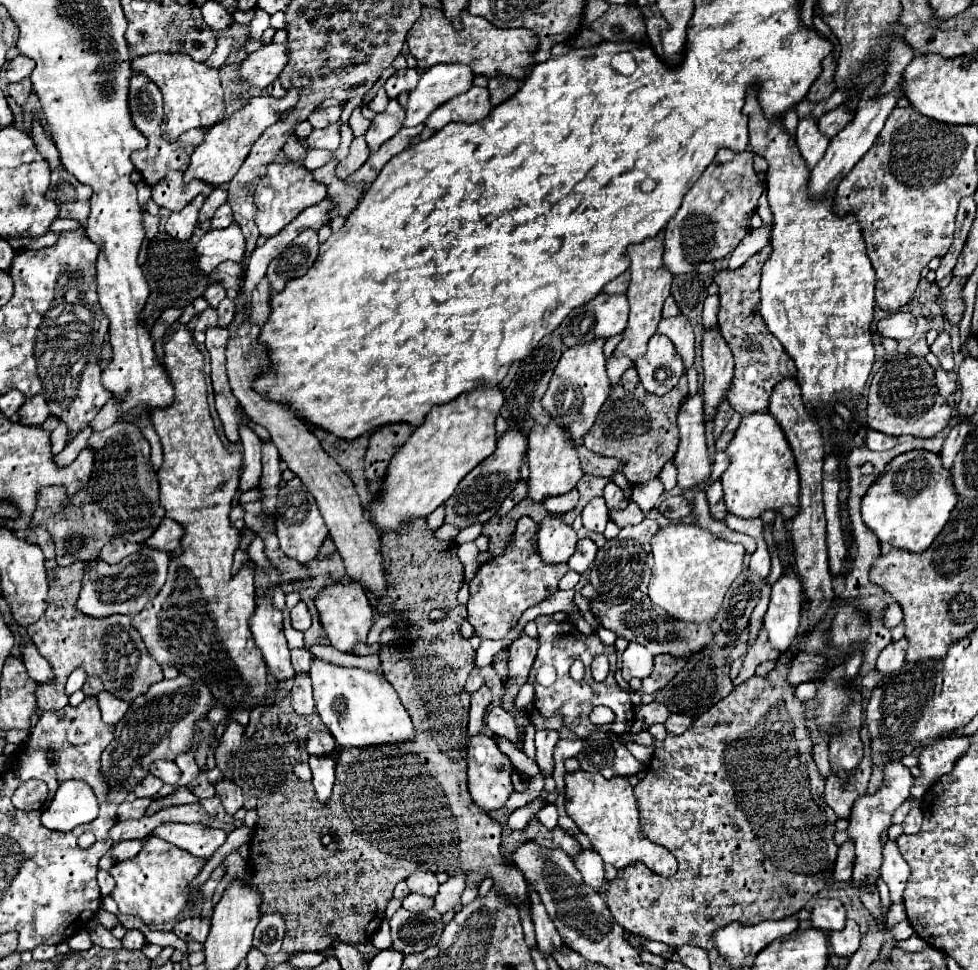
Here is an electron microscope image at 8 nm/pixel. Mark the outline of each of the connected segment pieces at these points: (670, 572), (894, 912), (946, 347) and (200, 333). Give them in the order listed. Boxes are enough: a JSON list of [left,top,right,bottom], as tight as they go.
[[649,523,745,623],[887,903,907,930],[931,333,955,371],[193,307,217,343]]

